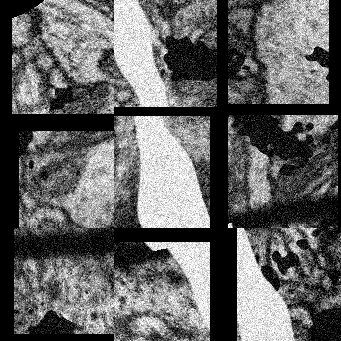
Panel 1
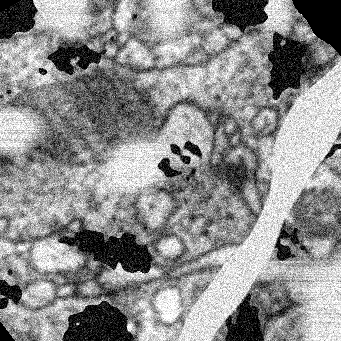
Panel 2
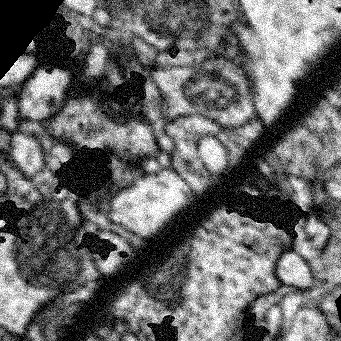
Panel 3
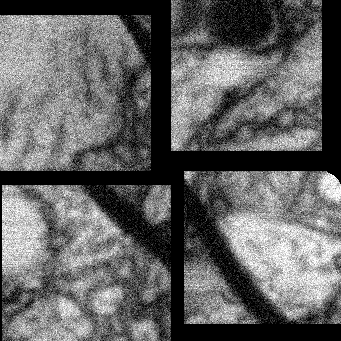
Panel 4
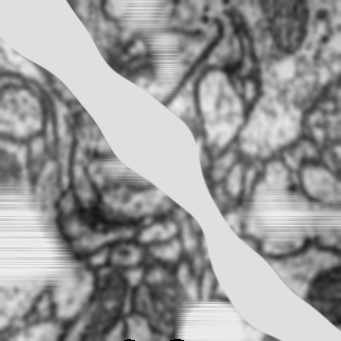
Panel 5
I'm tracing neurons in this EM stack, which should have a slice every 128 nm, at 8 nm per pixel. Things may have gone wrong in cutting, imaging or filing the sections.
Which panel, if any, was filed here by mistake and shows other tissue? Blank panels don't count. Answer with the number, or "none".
4

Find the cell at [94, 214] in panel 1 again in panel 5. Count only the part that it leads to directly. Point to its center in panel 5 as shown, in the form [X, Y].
[223, 111]

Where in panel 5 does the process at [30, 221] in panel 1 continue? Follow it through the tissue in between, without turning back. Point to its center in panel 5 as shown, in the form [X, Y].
[296, 26]

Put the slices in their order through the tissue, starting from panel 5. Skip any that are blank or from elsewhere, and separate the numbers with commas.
5, 2, 3, 1

